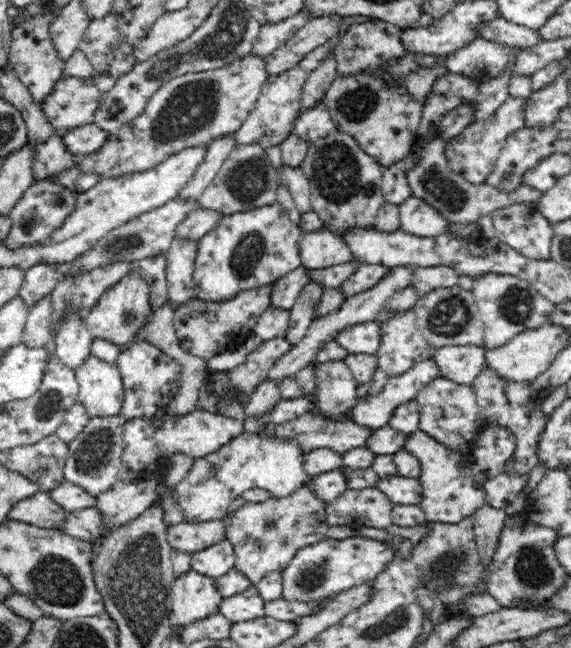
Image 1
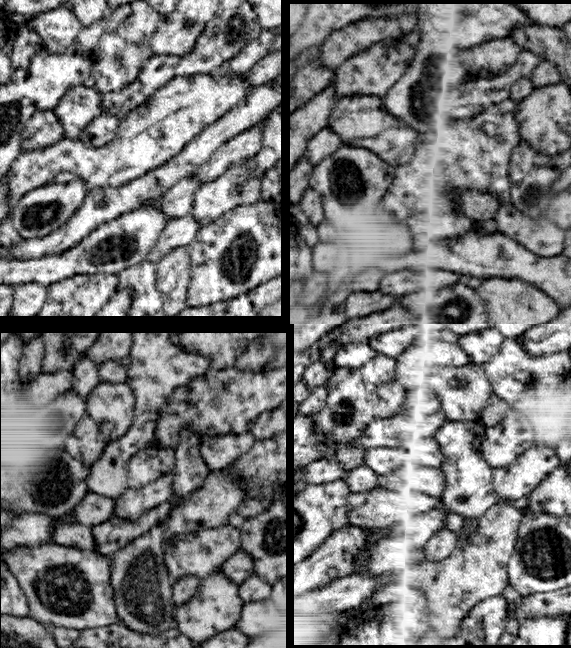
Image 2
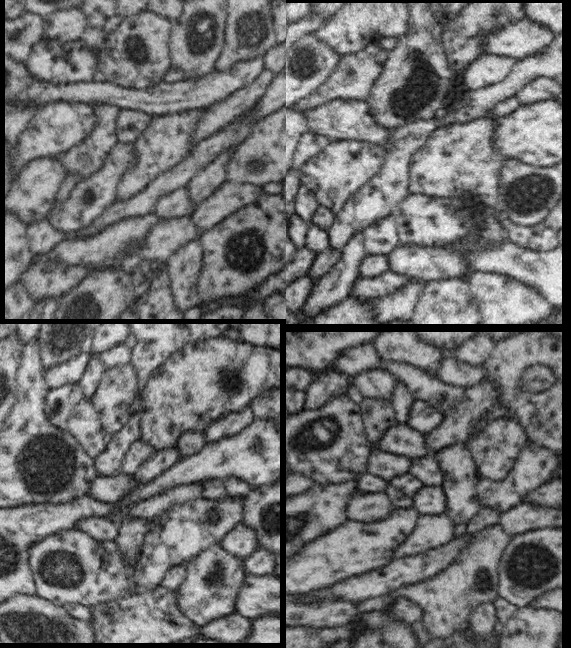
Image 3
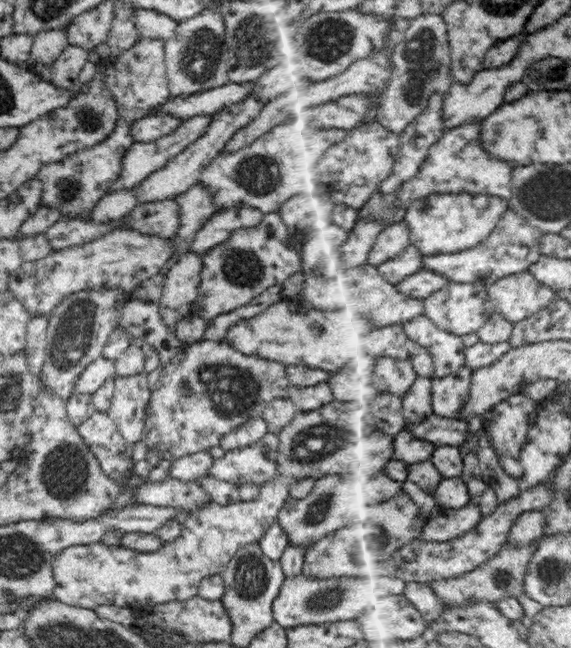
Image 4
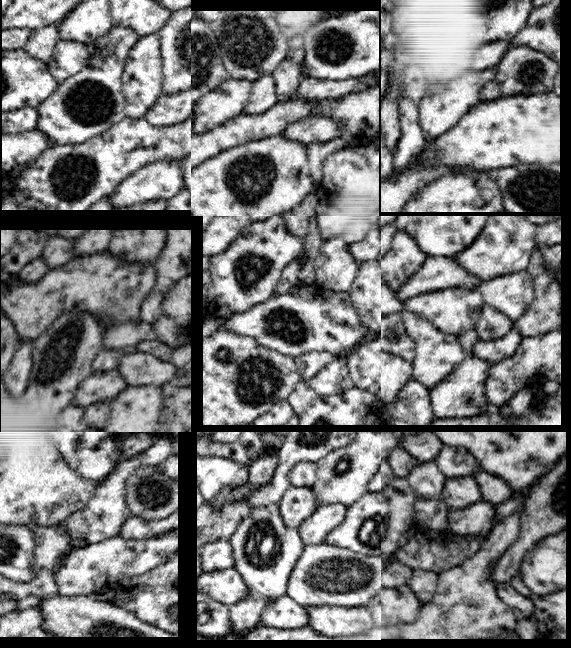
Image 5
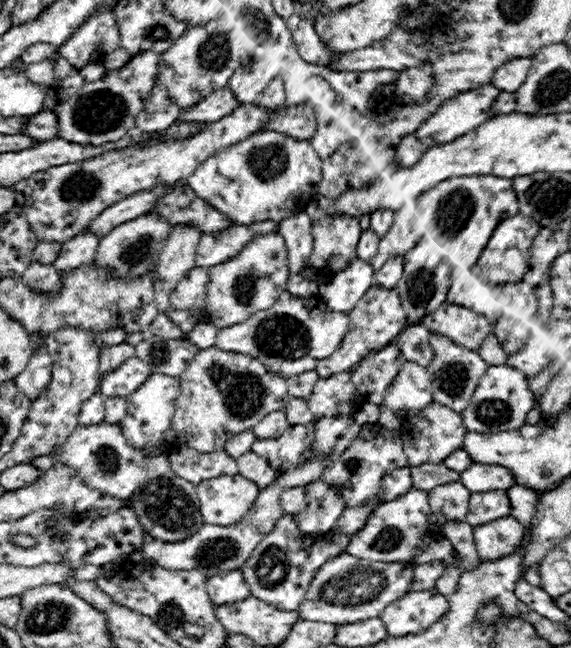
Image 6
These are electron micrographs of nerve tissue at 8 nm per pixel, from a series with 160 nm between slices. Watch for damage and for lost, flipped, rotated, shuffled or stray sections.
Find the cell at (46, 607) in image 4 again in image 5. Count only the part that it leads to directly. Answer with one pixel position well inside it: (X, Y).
(93, 631)

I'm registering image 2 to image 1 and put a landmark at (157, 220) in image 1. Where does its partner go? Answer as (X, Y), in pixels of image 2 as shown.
(152, 219)

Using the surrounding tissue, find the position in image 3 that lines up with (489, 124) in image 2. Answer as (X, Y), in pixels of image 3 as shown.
(477, 131)

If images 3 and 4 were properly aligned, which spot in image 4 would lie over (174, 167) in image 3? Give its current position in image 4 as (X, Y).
(171, 177)

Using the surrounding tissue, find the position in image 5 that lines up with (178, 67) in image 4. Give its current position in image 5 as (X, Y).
(173, 49)

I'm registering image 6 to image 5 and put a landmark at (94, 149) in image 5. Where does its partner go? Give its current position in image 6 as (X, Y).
(97, 161)

